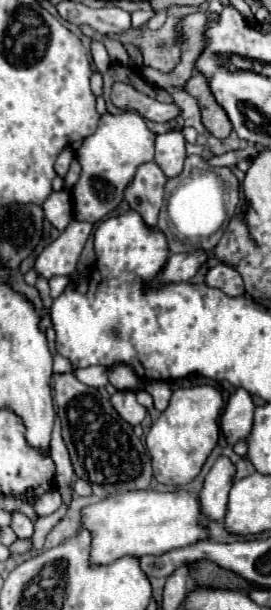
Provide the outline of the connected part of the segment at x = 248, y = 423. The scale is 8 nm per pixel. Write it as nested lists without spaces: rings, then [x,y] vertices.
[[[238,388],[226,402],[226,408],[220,416],[220,428],[228,440],[228,444],[236,444],[240,438],[246,438],[252,428],[252,416],[254,416],[254,402],[252,396]]]

